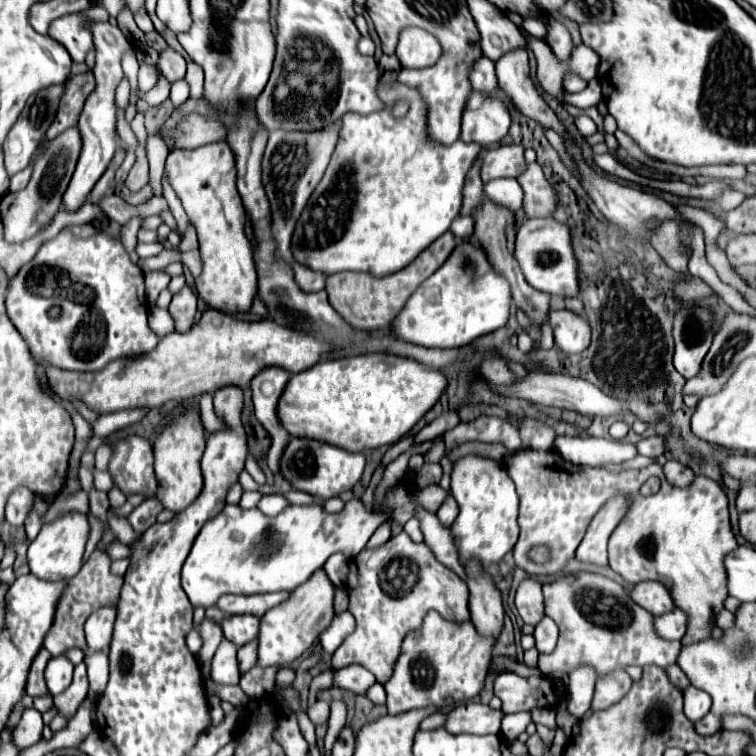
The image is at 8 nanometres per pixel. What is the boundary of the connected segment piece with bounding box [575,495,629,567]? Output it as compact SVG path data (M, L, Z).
M619 495L619 497L611 499L603 507L603 511L599 511L593 517L581 545L575 551L575 559L579 563L591 563L597 567L607 565L607 541L609 541L609 535L613 533L613 529L617 527L617 523L621 521L621 517L625 515L627 505L629 505L629 499Z

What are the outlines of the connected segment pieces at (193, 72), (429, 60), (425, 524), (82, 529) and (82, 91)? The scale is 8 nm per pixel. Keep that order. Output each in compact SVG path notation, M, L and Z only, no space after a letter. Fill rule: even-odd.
M189 63L187 65L187 73L185 73L185 81L191 87L191 95L195 101L199 101L201 93L203 93L203 69L197 63Z
M407 27L399 35L397 53L401 67L431 67L443 57L439 41L419 27Z
M418 506L416 516L421 523L421 531L424 535L424 542L430 547L431 551L447 569L450 569L463 581L467 581L467 575L465 575L465 569L461 567L459 559L455 557L457 551L455 551L455 545L453 545L453 539L451 539L451 531L441 527L439 519L436 514L430 513Z
M67 513L55 519L53 523L43 525L37 539L31 541L29 551L27 551L31 573L45 581L61 581L61 579L71 579L73 575L77 575L83 565L87 535L89 535L87 515L81 515L81 513Z
M91 71L67 81L67 91L61 99L59 113L53 121L53 125L47 129L47 139L53 139L53 135L61 135L65 129L77 125L77 119L83 111L85 99L93 89L95 89L95 79L93 79Z

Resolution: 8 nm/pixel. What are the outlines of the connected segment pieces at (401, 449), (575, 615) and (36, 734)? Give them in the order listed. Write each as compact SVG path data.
M407 435L407 437L403 437L399 443L395 443L385 455L383 455L383 461L381 461L381 465L385 467L387 463L391 463L397 455L401 455L401 453L405 453L409 447L411 447L411 443L413 443L413 435Z
M577 573L561 577L555 583L543 585L543 597L545 613L559 627L557 649L538 658L538 667L545 675L557 671L569 675L577 667L589 665L601 679L611 671L625 671L629 665L673 665L679 655L681 643L661 639L655 633L653 615L635 605L619 583L603 575Z
M25 707L21 721L17 725L17 745L29 747L37 743L41 739L41 731L43 731L42 714L33 707Z

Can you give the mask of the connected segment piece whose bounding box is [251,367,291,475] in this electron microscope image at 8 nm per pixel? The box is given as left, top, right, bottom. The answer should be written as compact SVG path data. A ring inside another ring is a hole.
M271 367L269 371L259 373L251 381L255 417L269 431L273 439L271 449L267 453L267 463L273 475L279 475L279 459L283 457L283 451L291 439L289 431L283 427L283 423L279 421L279 413L277 413L277 403L287 387L287 381L289 381L289 373L277 367Z

